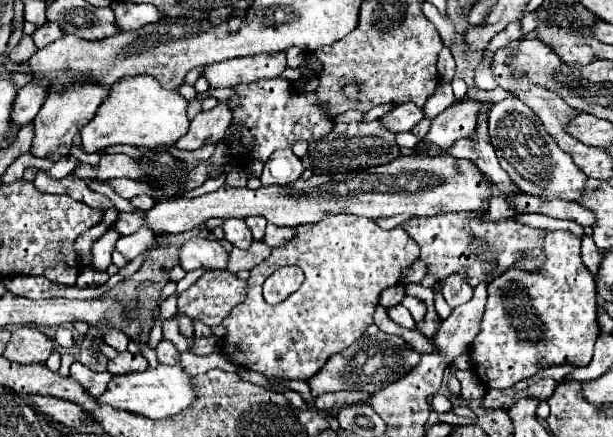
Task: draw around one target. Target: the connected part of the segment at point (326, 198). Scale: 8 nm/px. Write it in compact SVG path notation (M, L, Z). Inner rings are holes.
M414 153L410 157L398 157L388 165L370 167L364 171L350 171L350 173L336 173L336 175L312 175L308 181L296 179L294 183L288 183L288 185L270 185L270 187L260 187L256 191L248 187L224 185L214 193L206 193L194 199L160 201L148 211L146 217L140 217L136 213L120 213L118 221L114 223L114 229L120 235L130 235L138 231L140 225L146 225L154 233L184 233L184 231L202 227L204 221L210 217L246 219L248 215L262 215L266 217L268 223L282 225L282 227L316 223L324 219L324 215L338 215L338 213L354 213L354 215L364 215L364 217L392 217L400 213L412 213L418 217L432 217L432 215L440 215L446 211L480 211L484 205L490 205L490 199L492 199L492 183L488 183L486 177L480 173L480 169L474 163L470 163L468 159L452 159L446 153L436 155L436 157Z

